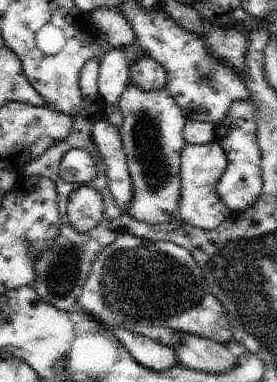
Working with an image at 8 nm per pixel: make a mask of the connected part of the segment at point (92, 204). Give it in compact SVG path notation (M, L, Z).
M83 184L68 195L66 217L78 233L96 229L104 219L104 210L103 197L93 187Z

